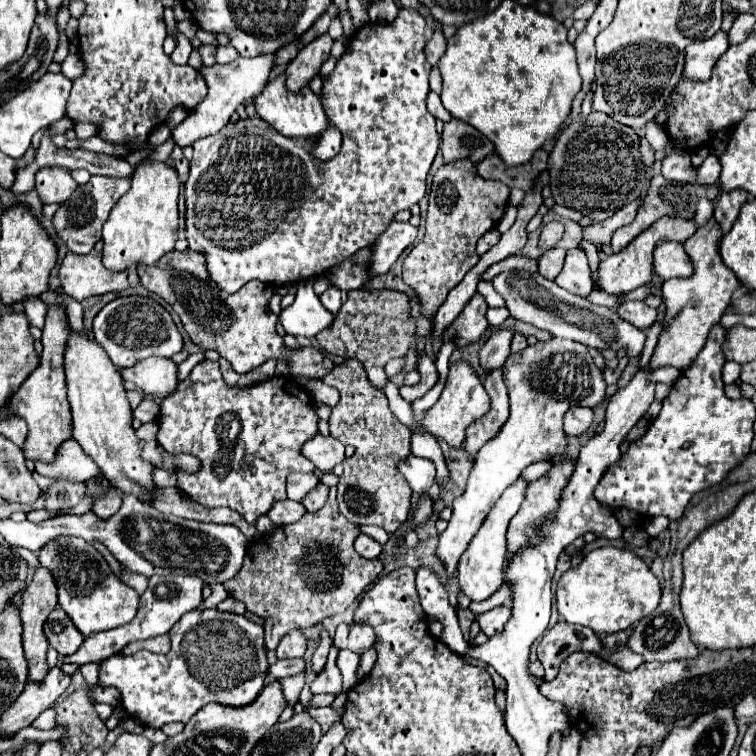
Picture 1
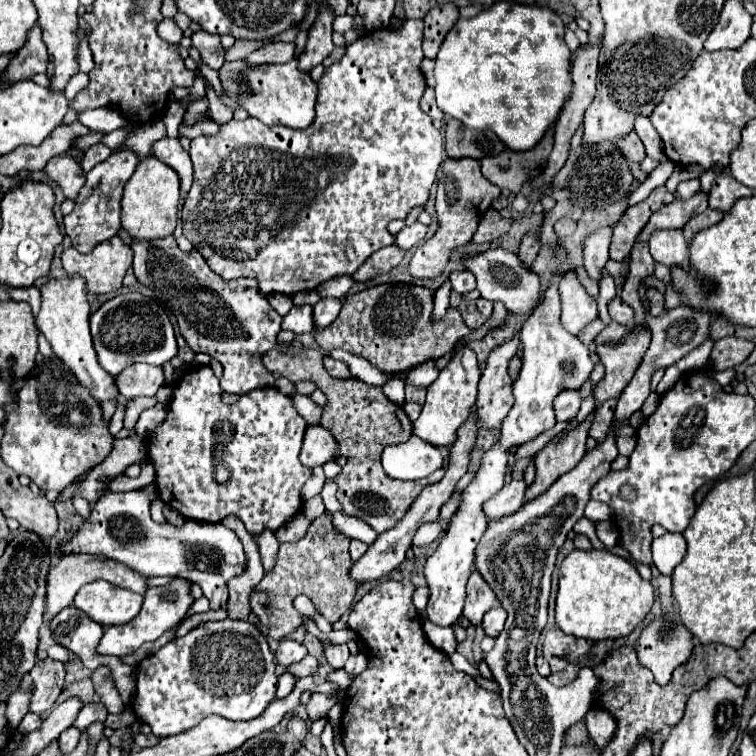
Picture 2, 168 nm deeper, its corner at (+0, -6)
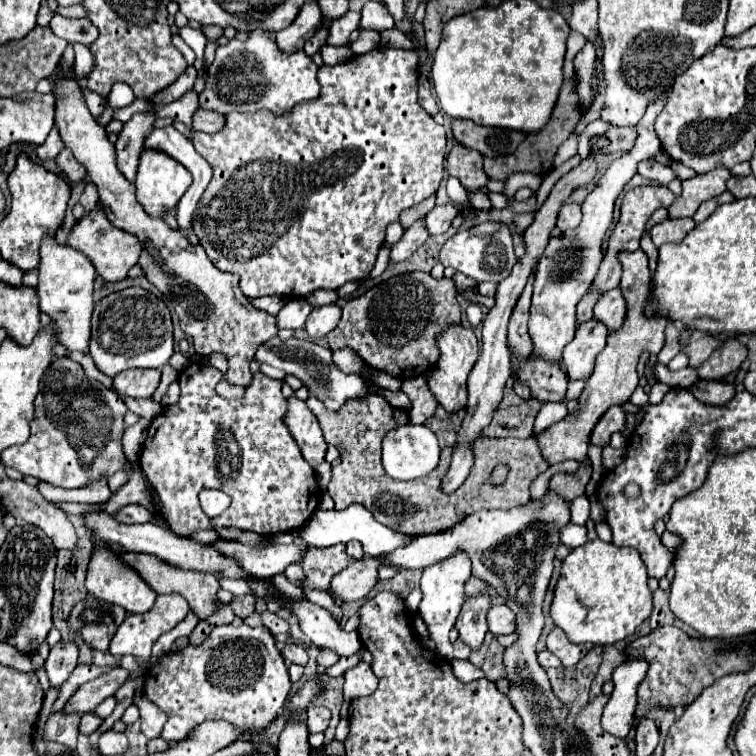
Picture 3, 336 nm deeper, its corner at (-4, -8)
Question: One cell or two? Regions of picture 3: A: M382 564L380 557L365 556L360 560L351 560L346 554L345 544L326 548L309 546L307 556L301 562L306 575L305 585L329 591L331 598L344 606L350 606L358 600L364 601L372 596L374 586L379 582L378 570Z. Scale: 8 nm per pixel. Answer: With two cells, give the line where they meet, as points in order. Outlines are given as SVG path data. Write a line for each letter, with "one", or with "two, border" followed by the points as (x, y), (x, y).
A: two, border (351, 560), (331, 577), (328, 584), (329, 590)

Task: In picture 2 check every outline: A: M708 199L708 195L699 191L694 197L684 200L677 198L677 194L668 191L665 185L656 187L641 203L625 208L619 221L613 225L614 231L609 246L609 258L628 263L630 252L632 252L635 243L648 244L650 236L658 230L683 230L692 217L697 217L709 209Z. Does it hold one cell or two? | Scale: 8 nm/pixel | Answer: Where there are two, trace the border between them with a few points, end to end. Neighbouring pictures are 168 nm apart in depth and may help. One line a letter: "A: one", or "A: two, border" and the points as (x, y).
A: two, border (676, 199), (664, 204), (649, 217), (634, 239), (635, 242)

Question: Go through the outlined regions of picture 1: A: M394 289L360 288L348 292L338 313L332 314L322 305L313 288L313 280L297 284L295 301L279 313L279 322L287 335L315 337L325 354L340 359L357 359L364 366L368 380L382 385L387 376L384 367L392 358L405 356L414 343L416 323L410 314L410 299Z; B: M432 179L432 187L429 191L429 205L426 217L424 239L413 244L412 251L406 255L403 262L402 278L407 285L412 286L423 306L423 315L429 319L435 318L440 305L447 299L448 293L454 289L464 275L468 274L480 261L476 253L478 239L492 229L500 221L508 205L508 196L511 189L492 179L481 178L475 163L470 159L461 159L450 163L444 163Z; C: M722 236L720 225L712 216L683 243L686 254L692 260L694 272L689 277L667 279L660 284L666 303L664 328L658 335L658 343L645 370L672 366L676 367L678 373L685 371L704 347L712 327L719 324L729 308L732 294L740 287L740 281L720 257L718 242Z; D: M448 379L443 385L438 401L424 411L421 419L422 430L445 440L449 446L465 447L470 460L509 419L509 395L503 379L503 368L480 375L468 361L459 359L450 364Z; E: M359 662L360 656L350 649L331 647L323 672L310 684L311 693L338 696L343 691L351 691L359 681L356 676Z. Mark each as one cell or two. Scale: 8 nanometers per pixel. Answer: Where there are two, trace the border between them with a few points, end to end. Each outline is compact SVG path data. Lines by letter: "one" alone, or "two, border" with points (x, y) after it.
A: two, border (335, 314), (330, 325), (314, 336)
B: one
C: one
D: two, border (482, 375), (483, 387), (489, 398), (489, 407), (486, 412), (465, 430), (463, 445)
E: two, border (338, 649), (335, 665), (342, 677), (343, 690)

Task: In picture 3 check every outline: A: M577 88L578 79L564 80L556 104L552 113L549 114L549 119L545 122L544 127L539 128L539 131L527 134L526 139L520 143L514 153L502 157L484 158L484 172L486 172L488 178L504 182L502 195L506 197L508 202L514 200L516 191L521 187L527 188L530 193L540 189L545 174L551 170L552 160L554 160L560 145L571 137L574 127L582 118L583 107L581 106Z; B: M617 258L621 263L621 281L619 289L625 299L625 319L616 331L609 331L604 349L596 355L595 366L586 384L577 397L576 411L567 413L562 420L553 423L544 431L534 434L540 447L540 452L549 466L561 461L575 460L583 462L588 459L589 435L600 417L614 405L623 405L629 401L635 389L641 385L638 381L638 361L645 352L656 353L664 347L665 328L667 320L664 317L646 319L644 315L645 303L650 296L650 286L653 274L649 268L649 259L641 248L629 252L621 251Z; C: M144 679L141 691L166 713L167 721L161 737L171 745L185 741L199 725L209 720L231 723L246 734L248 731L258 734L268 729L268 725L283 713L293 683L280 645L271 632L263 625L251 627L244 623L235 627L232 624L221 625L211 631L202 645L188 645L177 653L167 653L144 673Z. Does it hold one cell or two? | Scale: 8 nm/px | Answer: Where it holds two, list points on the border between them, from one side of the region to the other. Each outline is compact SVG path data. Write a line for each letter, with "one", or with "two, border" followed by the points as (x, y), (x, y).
A: two, border (544, 175), (533, 171), (516, 171), (512, 172), (502, 181)
B: one
C: one

